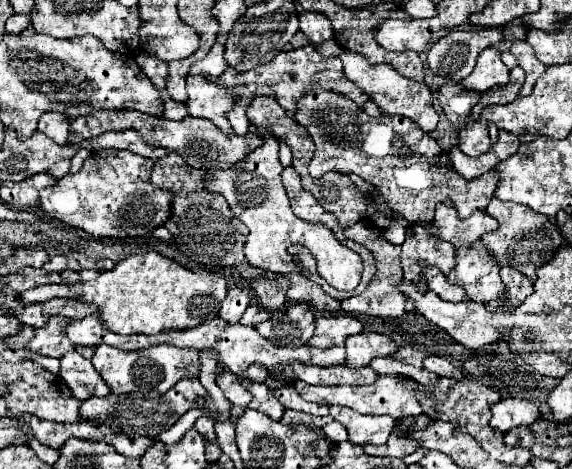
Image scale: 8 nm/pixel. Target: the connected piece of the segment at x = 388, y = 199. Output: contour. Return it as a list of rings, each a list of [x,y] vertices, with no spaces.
[[[320,86],[310,88],[310,92],[302,96],[292,118],[306,128],[316,144],[316,154],[308,168],[312,178],[322,178],[326,172],[356,174],[372,184],[390,210],[410,224],[432,222],[436,204],[446,200],[456,204],[460,218],[466,218],[476,210],[486,210],[494,188],[498,186],[498,174],[494,170],[470,182],[462,180],[462,176],[454,170],[438,166],[432,168],[430,162],[440,156],[442,150],[434,138],[418,128],[418,124],[402,116],[372,118],[362,110],[358,114],[358,106],[354,108],[350,98]]]

